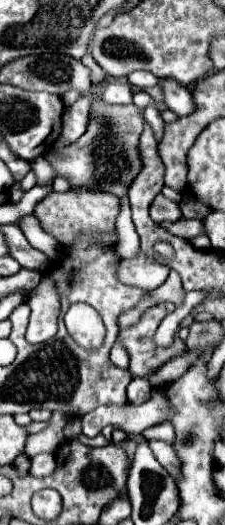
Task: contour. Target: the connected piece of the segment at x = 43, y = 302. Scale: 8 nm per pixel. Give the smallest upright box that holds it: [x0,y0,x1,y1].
[25,276,59,344]

